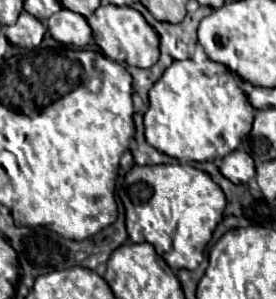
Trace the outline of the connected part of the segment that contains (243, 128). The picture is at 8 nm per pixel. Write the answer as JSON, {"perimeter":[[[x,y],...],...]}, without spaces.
{"perimeter":[[[192,59],[174,61],[150,89],[148,101],[150,105],[144,113],[146,141],[154,149],[186,163],[214,161],[228,155],[252,129],[254,107],[236,83],[234,73],[212,59],[204,63],[194,63]]]}

